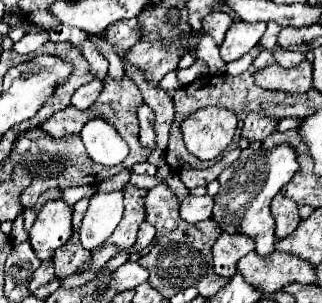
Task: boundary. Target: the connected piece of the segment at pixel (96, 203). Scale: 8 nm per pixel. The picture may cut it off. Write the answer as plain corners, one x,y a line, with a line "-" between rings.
96,192
90,198
90,206
80,226
80,242
84,248
94,252
100,248
108,236
116,230
122,218
122,192

